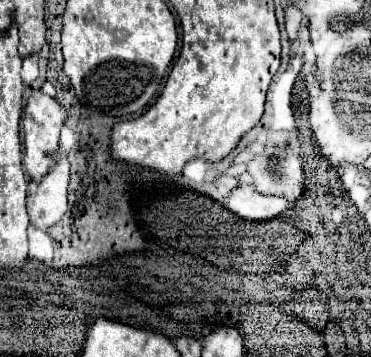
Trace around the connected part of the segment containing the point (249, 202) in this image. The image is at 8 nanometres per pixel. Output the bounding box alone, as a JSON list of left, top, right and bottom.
[222,185,286,221]

